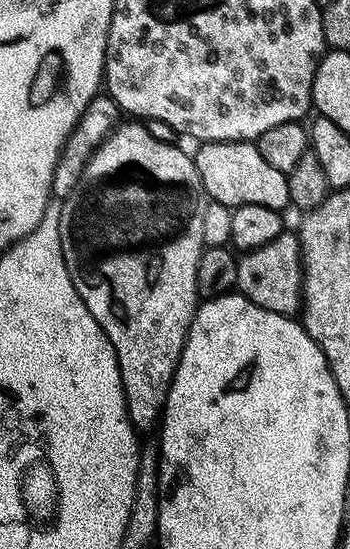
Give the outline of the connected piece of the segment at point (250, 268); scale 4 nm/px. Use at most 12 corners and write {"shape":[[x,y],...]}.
{"shape":[[280,233],[237,258],[236,292],[302,312],[301,239]]}

